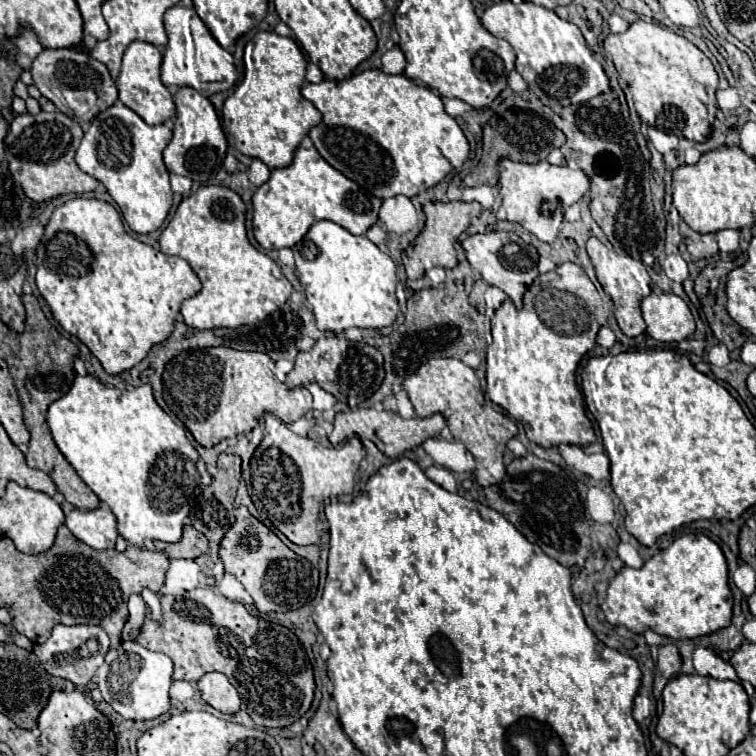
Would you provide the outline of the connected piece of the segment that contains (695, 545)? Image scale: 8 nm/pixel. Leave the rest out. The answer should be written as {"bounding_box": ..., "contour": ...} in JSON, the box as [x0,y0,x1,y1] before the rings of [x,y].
{"bounding_box":[601,534,733,640],"contour":[[[685,534],[677,538],[669,548],[651,556],[641,568],[635,570],[625,566],[609,582],[607,598],[601,604],[601,610],[605,612],[607,622],[613,626],[625,626],[635,634],[653,630],[671,640],[683,640],[683,638],[709,636],[721,628],[727,628],[731,622],[731,610],[733,610],[733,600],[729,598],[733,596],[727,584],[727,562],[717,542],[713,542],[705,534]]]}

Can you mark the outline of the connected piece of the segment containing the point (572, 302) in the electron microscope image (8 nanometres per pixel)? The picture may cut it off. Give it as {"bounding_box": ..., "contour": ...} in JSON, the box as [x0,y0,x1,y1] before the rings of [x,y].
{"bounding_box":[486,262,605,448],"contour":[[[565,262],[557,266],[553,272],[539,274],[531,288],[525,292],[525,306],[517,310],[513,302],[507,298],[491,318],[491,334],[493,342],[486,350],[486,396],[501,406],[511,418],[525,426],[527,438],[543,448],[559,446],[559,444],[577,444],[589,446],[595,442],[593,424],[585,414],[583,396],[577,388],[575,370],[581,358],[595,346],[597,330],[603,326],[605,306],[603,300],[587,278],[581,266],[573,262]]]}

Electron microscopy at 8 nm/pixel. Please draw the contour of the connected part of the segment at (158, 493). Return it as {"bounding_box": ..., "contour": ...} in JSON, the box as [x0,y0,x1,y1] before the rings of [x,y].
{"bounding_box":[47,374,211,546],"contour":[[[75,374],[71,390],[49,406],[47,424],[57,448],[75,468],[79,478],[113,510],[117,516],[117,530],[125,540],[135,546],[143,546],[143,540],[147,538],[161,542],[181,540],[185,518],[201,490],[209,486],[211,476],[199,452],[187,440],[185,428],[175,424],[171,416],[163,412],[155,402],[149,384],[119,390],[115,386],[105,386],[91,374]]]}

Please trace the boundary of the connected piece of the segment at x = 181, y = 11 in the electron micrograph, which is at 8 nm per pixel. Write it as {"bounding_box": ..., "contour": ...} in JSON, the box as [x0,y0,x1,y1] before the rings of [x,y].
{"bounding_box":[161,4,238,94],"contour":[[[179,4],[171,6],[165,12],[165,30],[169,36],[161,64],[161,80],[165,86],[191,86],[207,94],[223,92],[235,86],[238,74],[233,55],[215,42],[203,20],[197,16],[194,4],[191,8]]]}

